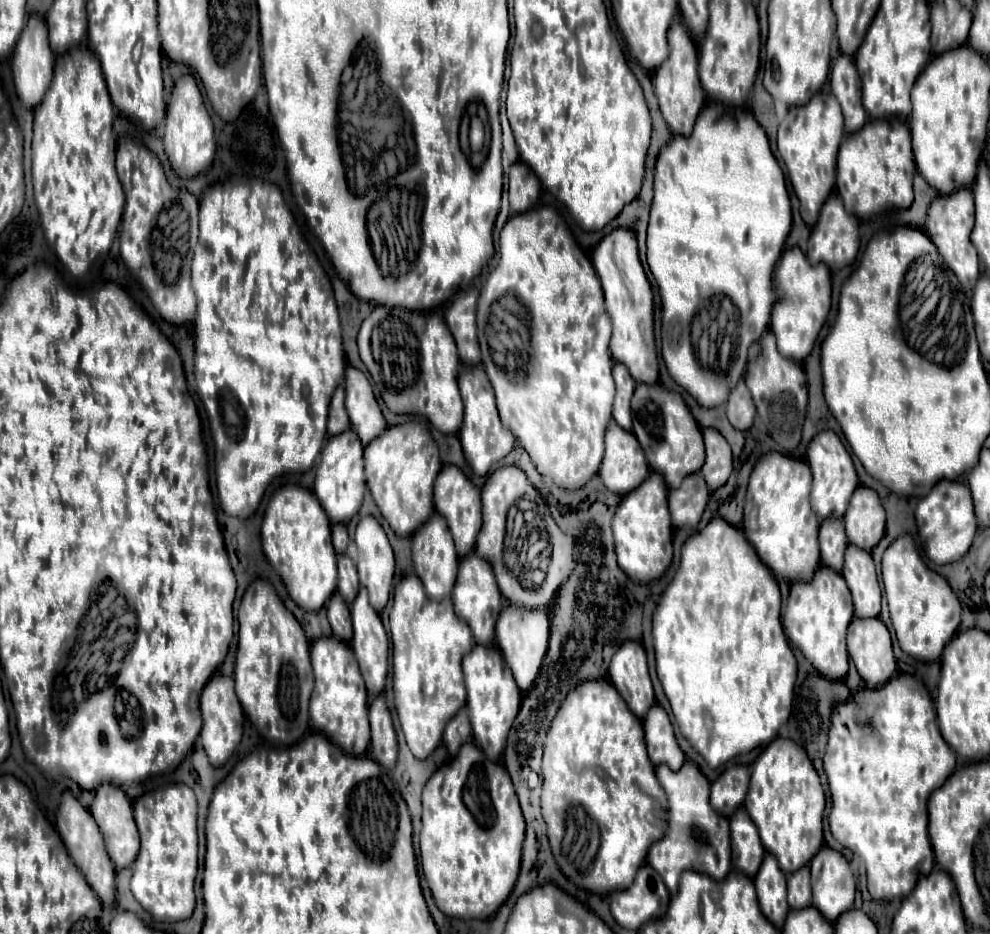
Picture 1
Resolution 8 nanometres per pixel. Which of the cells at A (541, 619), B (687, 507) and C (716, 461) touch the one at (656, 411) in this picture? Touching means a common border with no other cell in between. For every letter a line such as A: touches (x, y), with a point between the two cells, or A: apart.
A: apart
B: touches (682, 479)
C: touches (704, 448)

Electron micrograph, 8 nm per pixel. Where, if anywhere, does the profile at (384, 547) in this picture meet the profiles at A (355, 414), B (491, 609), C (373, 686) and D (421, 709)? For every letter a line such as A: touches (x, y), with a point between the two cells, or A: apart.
A: apart
B: apart
C: touches (368, 598)
D: touches (390, 599)

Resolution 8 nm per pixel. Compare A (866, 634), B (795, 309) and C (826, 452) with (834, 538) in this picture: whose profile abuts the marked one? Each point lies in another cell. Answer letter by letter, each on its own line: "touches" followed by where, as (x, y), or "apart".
A: apart
B: apart
C: touches (831, 516)

